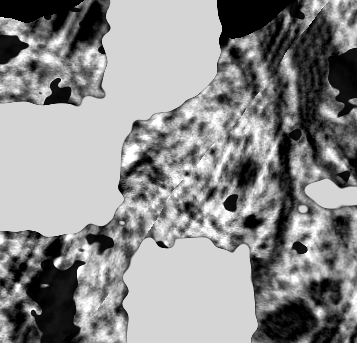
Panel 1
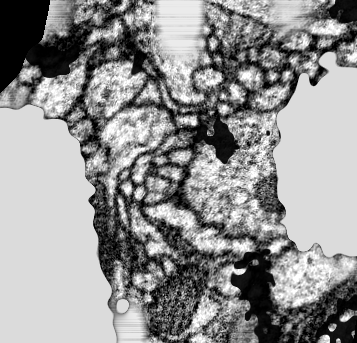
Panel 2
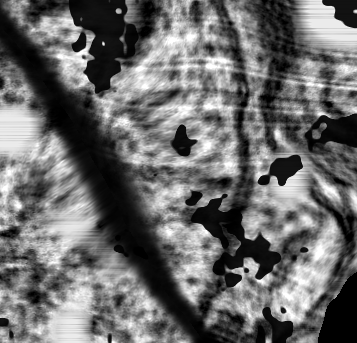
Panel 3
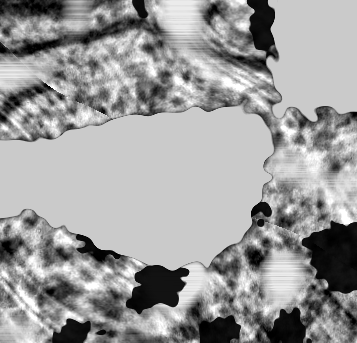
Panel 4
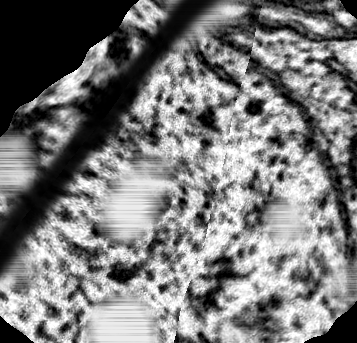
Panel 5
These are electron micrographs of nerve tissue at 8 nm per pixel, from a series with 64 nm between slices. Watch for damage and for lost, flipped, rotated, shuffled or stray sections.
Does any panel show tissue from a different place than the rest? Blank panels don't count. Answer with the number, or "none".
2

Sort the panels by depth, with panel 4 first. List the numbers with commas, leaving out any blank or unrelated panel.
4, 3, 5, 1

